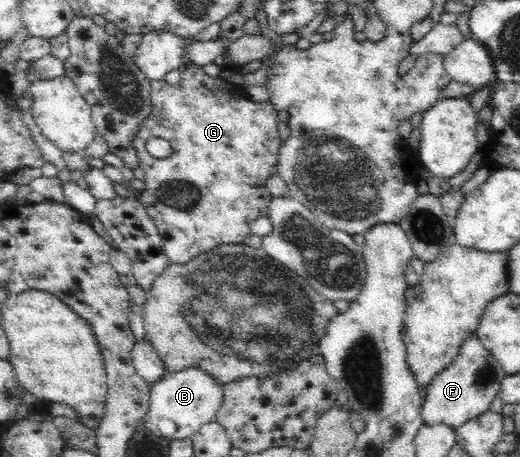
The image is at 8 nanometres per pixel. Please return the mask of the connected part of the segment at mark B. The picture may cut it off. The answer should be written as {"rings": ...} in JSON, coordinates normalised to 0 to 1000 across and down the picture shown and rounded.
{"rings":[[[365,803],[346,814],[319,816],[288,840],[288,891],[275,930],[298,954],[321,954],[333,965],[365,958],[390,928],[415,919],[429,873],[429,840],[390,807]]]}

